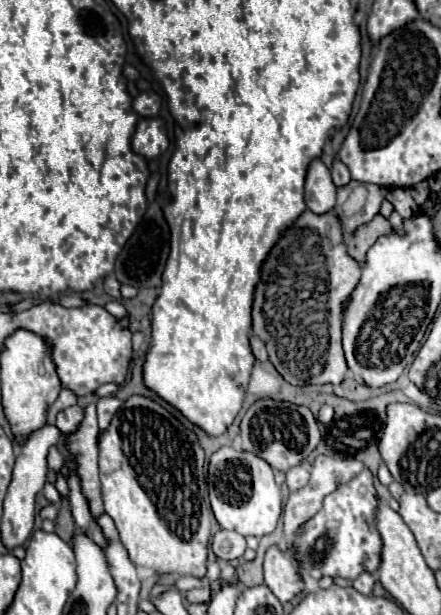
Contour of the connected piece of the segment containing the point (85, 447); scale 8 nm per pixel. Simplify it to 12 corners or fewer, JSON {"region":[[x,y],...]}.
{"region":[[87,405],[65,449],[75,455],[91,513],[103,513],[97,469],[97,413]]}

